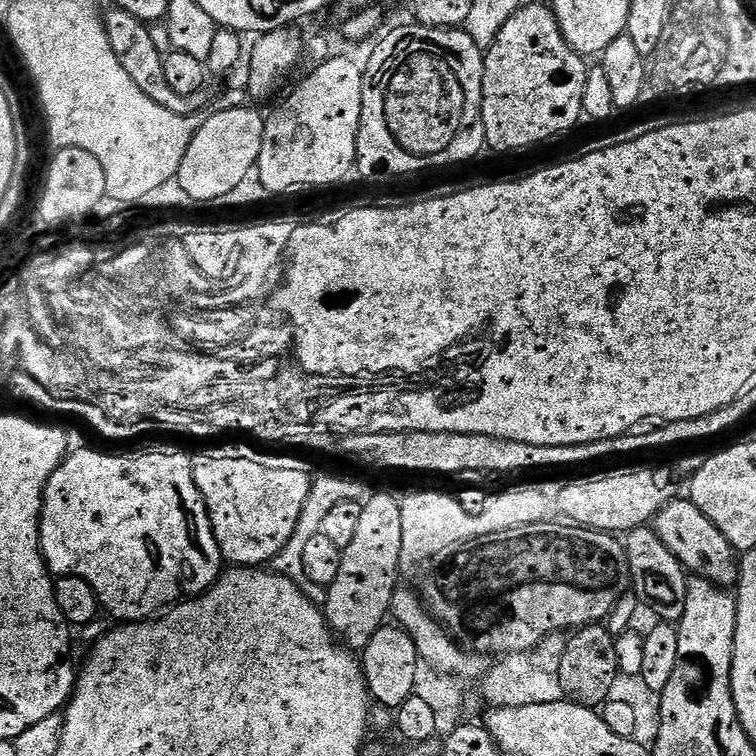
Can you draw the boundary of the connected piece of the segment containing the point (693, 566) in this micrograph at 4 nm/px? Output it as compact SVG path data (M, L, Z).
M690 499L672 500L656 516L654 527L658 538L662 538L662 542L670 550L670 554L674 554L674 558L678 558L680 565L692 576L703 576L705 580L720 585L724 590L732 590L737 587L737 553L718 526L698 506L692 504Z

